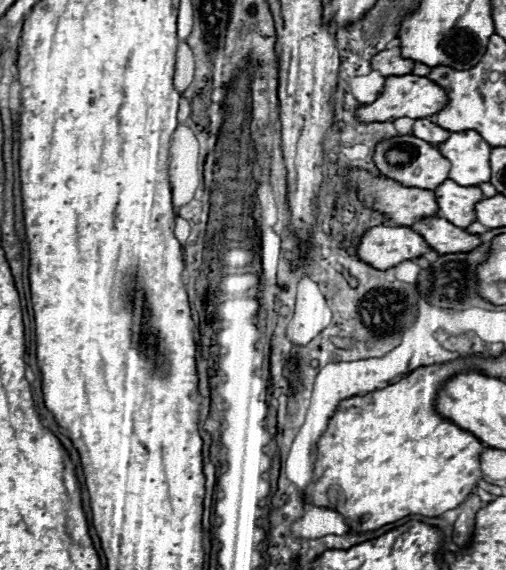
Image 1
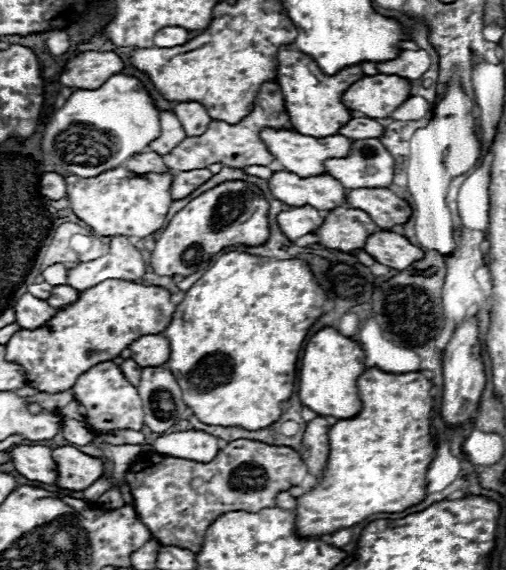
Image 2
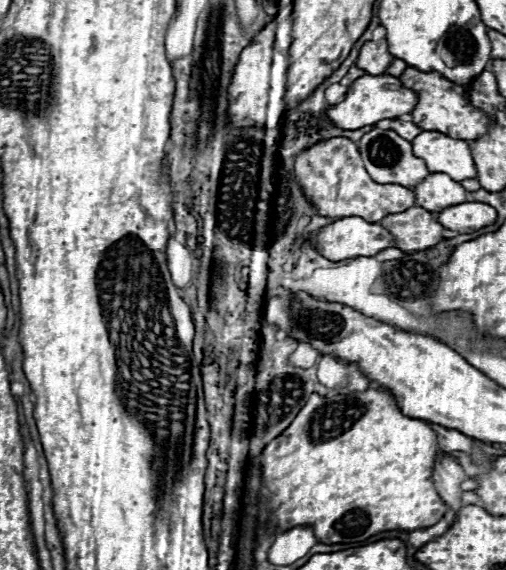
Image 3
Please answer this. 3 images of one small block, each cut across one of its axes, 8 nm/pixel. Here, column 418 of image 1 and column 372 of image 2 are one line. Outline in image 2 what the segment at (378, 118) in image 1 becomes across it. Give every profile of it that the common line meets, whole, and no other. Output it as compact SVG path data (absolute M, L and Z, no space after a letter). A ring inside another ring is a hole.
M396 74L364 76L342 96L344 104L368 118L392 118L392 112L410 98L412 82Z

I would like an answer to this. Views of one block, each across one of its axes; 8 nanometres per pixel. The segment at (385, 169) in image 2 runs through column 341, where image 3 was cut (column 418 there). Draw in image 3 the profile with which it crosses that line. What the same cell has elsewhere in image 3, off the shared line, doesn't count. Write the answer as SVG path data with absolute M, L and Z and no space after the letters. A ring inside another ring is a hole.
M370 130L368 134L364 134L358 140L358 148L362 154L362 160L366 164L368 174L378 182L378 184L400 184L400 186L416 186L418 182L422 182L430 172L424 164L424 160L416 158L412 154L412 144L404 138L400 138L396 132L392 130Z

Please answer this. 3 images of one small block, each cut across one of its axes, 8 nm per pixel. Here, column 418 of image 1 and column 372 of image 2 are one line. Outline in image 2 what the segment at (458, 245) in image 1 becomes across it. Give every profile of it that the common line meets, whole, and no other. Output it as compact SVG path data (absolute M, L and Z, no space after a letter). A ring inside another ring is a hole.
M334 208L314 234L320 236L320 244L330 250L354 252L362 250L366 238L378 230L380 228L366 212L354 208Z

